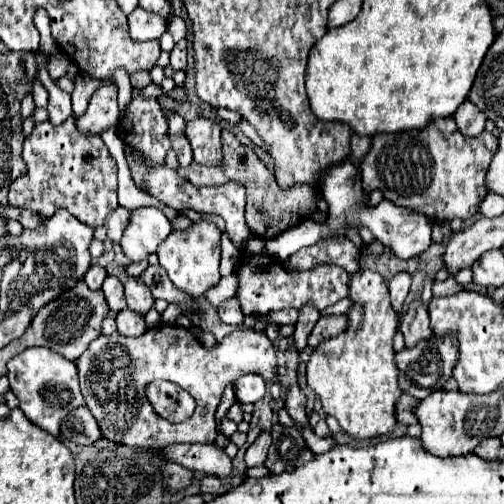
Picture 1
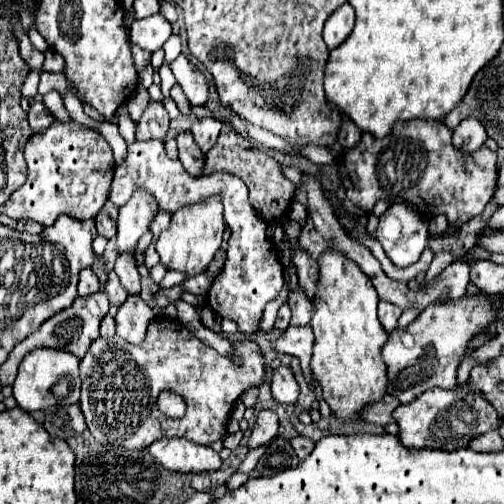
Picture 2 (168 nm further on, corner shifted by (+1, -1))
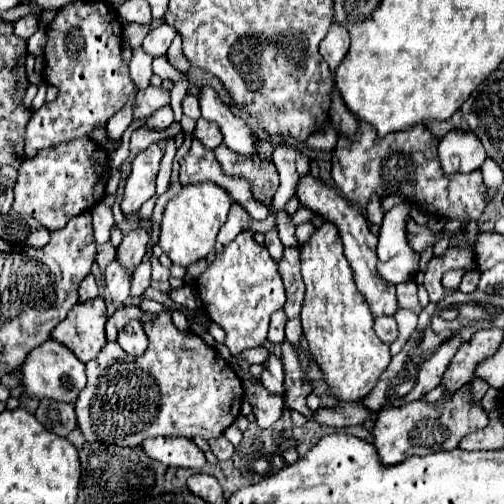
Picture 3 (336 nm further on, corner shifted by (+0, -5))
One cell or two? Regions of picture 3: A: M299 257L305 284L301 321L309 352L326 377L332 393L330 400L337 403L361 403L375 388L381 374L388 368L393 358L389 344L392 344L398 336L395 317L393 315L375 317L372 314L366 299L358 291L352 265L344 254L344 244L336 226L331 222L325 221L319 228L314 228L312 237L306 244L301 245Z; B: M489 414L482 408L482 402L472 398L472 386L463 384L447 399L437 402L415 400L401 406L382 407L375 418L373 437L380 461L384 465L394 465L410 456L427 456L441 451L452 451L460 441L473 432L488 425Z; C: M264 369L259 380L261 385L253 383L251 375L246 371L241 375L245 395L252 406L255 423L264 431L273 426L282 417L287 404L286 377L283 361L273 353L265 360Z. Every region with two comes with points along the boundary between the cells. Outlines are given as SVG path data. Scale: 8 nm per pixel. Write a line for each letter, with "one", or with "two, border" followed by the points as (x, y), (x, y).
A: two, border (375, 317), (373, 329), (388, 345)
B: one
C: two, border (261, 385), (273, 394), (285, 397)

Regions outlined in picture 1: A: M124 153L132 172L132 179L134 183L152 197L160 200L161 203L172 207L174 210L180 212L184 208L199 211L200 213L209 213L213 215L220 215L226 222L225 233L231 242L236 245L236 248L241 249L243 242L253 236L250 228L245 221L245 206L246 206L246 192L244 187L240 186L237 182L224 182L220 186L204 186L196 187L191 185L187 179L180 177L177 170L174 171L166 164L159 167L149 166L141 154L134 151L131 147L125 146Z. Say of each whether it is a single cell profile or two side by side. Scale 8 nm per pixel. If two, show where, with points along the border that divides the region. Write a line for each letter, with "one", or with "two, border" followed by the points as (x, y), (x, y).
A: one

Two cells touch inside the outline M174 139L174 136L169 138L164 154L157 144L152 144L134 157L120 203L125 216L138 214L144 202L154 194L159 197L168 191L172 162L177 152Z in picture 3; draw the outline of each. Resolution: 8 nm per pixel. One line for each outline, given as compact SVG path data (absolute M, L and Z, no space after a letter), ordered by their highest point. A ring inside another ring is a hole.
M171 136L168 140L166 150L162 156L160 167L158 168L158 174L156 176L156 188L155 195L158 197L168 191L170 186L170 178L172 171L172 162L174 160L175 154L177 152L175 142L175 137Z
M152 144L136 154L128 170L125 192L120 209L125 216L138 214L144 202L150 200L155 194L156 176L163 156L163 152Z

